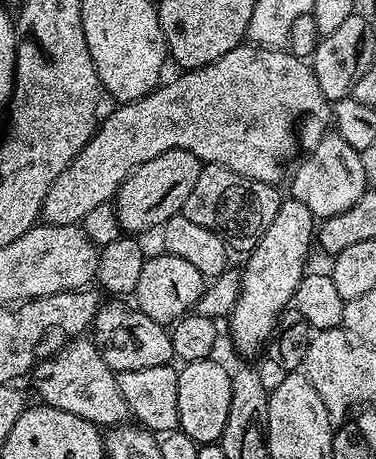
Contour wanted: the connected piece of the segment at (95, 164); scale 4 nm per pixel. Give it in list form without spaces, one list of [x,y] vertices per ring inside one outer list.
[[[242,45],[231,49],[231,53],[223,53],[223,57],[219,57],[219,61],[215,61],[211,65],[185,69],[180,74],[181,76],[178,79],[173,79],[170,83],[168,81],[162,82],[156,91],[153,91],[150,95],[144,95],[142,99],[136,99],[133,103],[122,103],[114,106],[114,111],[106,119],[104,116],[100,120],[99,126],[89,139],[88,145],[73,158],[71,165],[67,165],[67,169],[63,169],[63,173],[59,173],[59,177],[55,177],[55,185],[51,185],[51,189],[47,189],[47,197],[41,206],[41,219],[46,224],[80,224],[87,217],[87,213],[91,213],[91,209],[110,202],[116,196],[117,190],[123,185],[123,181],[127,181],[127,177],[135,169],[139,169],[139,165],[143,165],[147,161],[151,161],[155,157],[159,157],[176,147],[183,149],[187,153],[195,153],[195,157],[201,160],[202,164],[208,165],[214,163],[220,167],[226,167],[243,177],[247,177],[251,181],[272,183],[274,185],[280,184],[280,179],[285,175],[285,162],[297,151],[297,135],[293,132],[297,127],[297,118],[300,115],[317,115],[325,106],[327,107],[325,94],[323,93],[323,89],[319,87],[319,81],[315,77],[312,66],[304,58],[293,55],[288,49]]]

